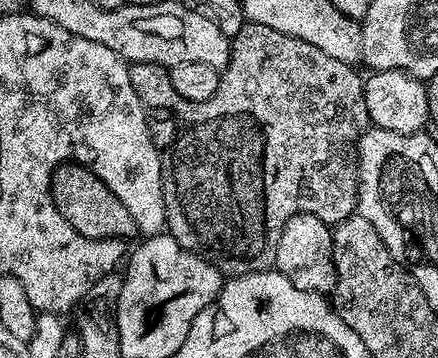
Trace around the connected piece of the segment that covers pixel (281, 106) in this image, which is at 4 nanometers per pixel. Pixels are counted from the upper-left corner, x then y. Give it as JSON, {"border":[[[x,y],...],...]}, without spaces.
{"border":[[[247,20],[242,24],[240,31],[230,42],[230,62],[226,64],[225,69],[221,70],[218,86],[216,87],[216,95],[212,95],[212,99],[208,99],[204,103],[192,103],[188,99],[184,99],[180,95],[176,95],[176,91],[170,82],[170,74],[163,66],[153,65],[152,63],[144,63],[143,61],[130,65],[130,78],[132,79],[132,91],[136,91],[136,95],[140,99],[140,103],[146,108],[146,122],[150,128],[150,138],[154,141],[154,146],[158,149],[160,155],[160,167],[162,168],[163,189],[164,193],[164,211],[166,212],[165,228],[171,237],[176,239],[176,243],[180,243],[180,247],[184,247],[190,253],[196,253],[198,257],[203,257],[209,265],[215,265],[219,273],[229,275],[230,277],[239,277],[245,273],[265,273],[275,268],[274,260],[276,259],[276,247],[280,243],[280,231],[284,227],[284,223],[288,223],[288,219],[292,219],[297,213],[307,213],[308,215],[316,215],[316,219],[320,219],[324,224],[331,227],[340,224],[344,219],[348,219],[358,207],[358,174],[360,165],[354,162],[354,144],[363,140],[367,129],[371,128],[370,116],[368,115],[368,103],[364,103],[364,81],[360,76],[359,70],[348,63],[340,63],[337,59],[332,59],[327,52],[320,51],[318,46],[305,42],[304,39],[294,38],[292,35],[286,35],[281,31],[276,31],[273,27],[266,27],[263,23],[256,23]]]}

